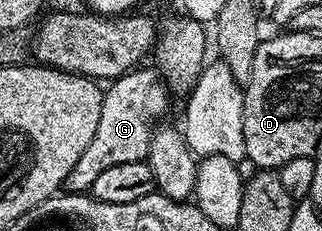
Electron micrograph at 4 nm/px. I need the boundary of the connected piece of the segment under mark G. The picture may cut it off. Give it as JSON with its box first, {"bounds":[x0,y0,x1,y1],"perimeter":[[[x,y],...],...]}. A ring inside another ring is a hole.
{"bounds":[66,69,170,194],"perimeter":[[[144,69],[130,70],[107,83],[94,140],[90,140],[86,152],[82,152],[82,160],[78,160],[74,168],[70,168],[66,186],[71,193],[83,194],[91,191],[96,177],[106,172],[106,168],[114,168],[114,164],[134,164],[147,159],[153,129],[168,110],[170,91],[159,70]]]}

